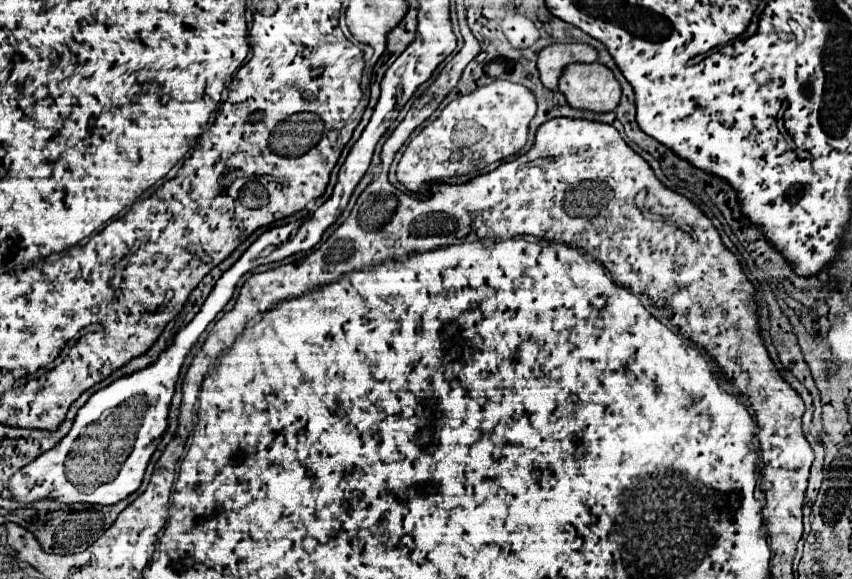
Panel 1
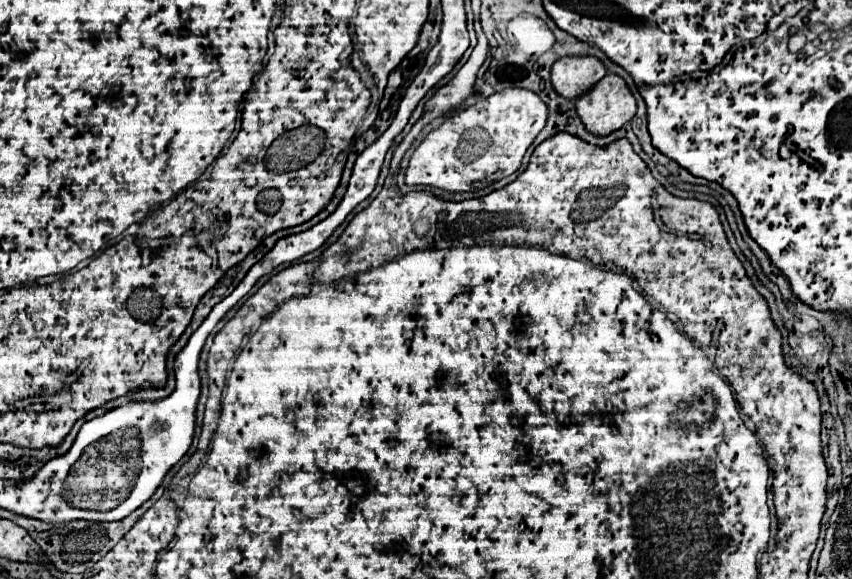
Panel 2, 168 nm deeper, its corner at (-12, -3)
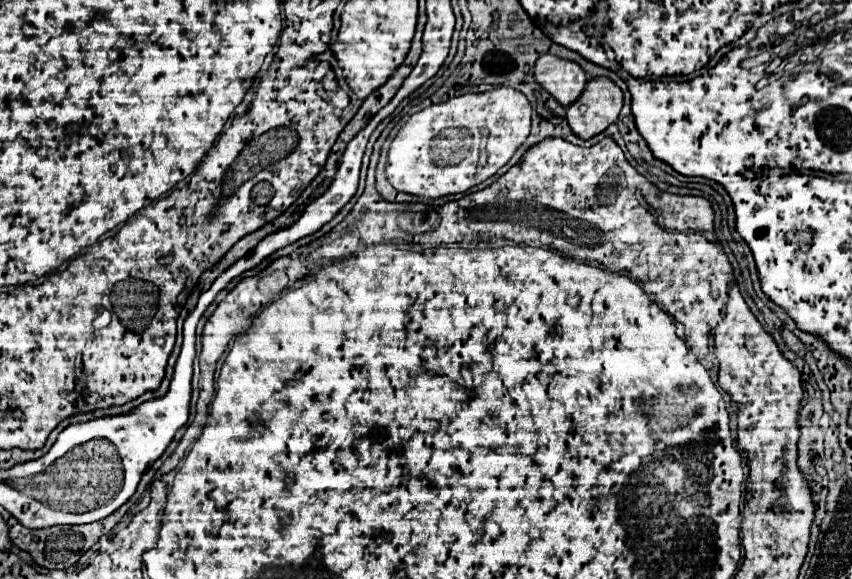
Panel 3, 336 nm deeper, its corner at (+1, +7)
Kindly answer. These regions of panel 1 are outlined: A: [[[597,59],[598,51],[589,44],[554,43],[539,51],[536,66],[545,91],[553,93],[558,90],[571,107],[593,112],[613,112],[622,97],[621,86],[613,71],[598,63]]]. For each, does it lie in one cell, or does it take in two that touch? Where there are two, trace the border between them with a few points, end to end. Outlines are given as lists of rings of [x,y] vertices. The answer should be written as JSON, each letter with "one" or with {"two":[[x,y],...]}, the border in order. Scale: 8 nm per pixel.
{"A":{"two":[[596,62],[585,63],[576,61],[566,65],[558,77],[558,89]]}}

